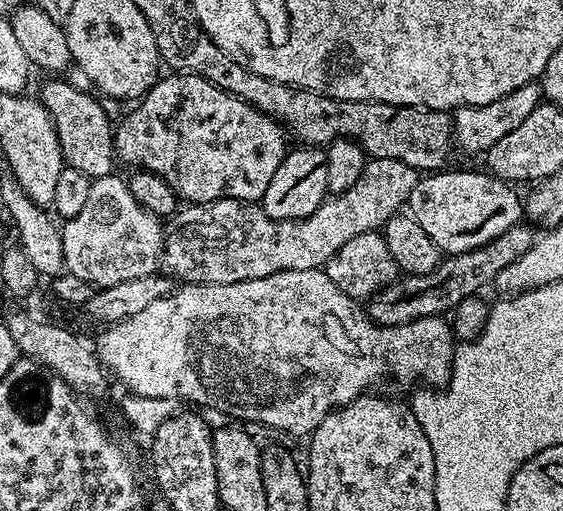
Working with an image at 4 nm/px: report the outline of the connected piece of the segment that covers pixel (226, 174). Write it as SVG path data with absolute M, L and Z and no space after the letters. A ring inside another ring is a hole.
M191 74L172 75L176 76L157 79L133 107L137 108L121 124L115 125L115 155L145 172L160 175L177 197L189 205L227 199L263 201L266 186L270 186L270 178L274 178L274 170L278 170L290 148L284 141L285 129L254 105L214 86L209 80Z

